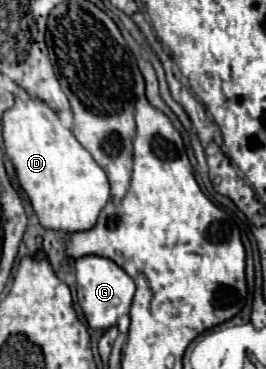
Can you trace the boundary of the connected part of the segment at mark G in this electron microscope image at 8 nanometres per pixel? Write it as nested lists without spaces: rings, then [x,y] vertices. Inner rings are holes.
[[[86,255],[76,261],[76,281],[78,281],[78,299],[92,329],[110,329],[116,321],[126,315],[132,307],[132,297],[136,291],[134,279],[126,275],[122,267],[114,261],[98,255]]]

